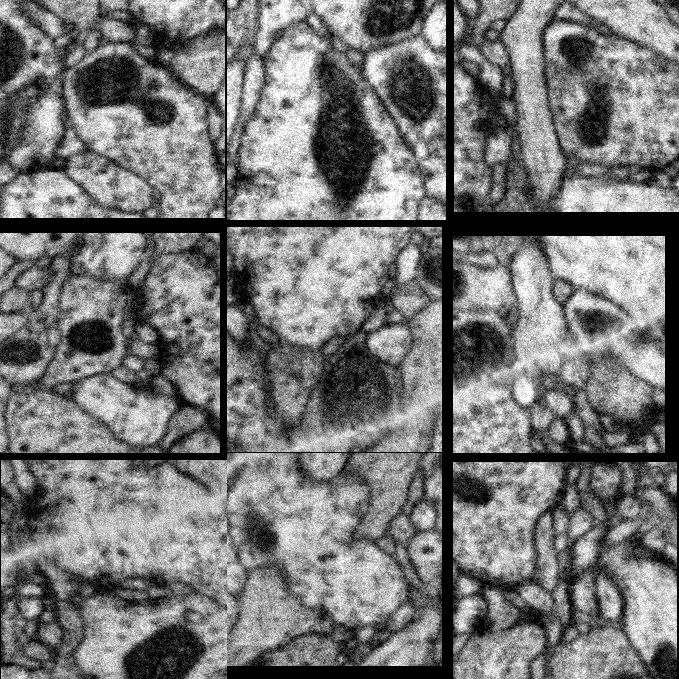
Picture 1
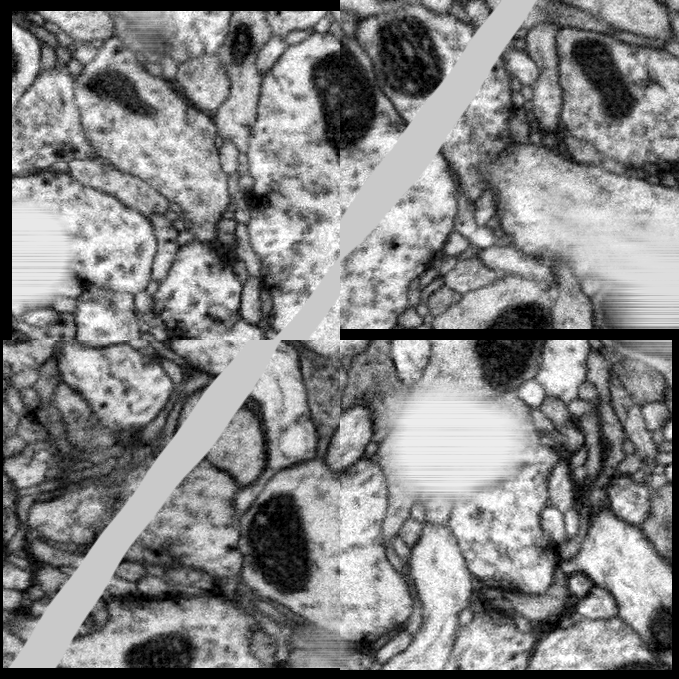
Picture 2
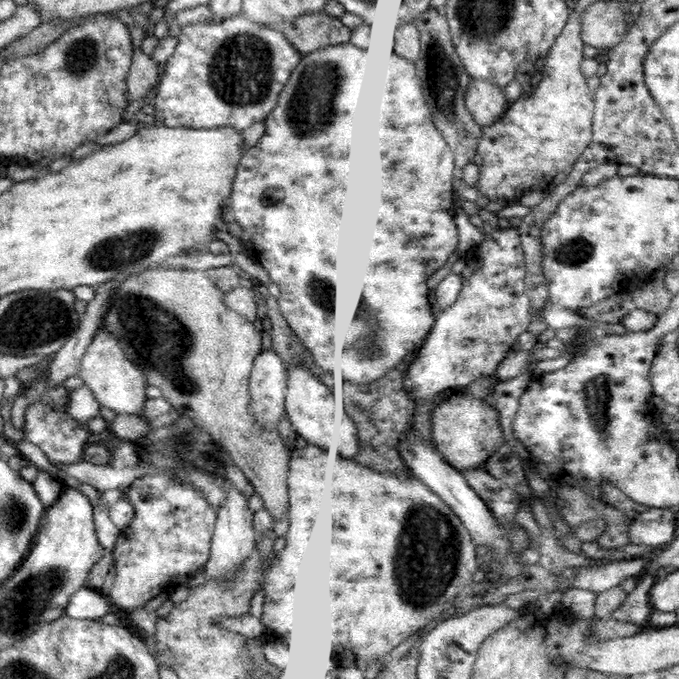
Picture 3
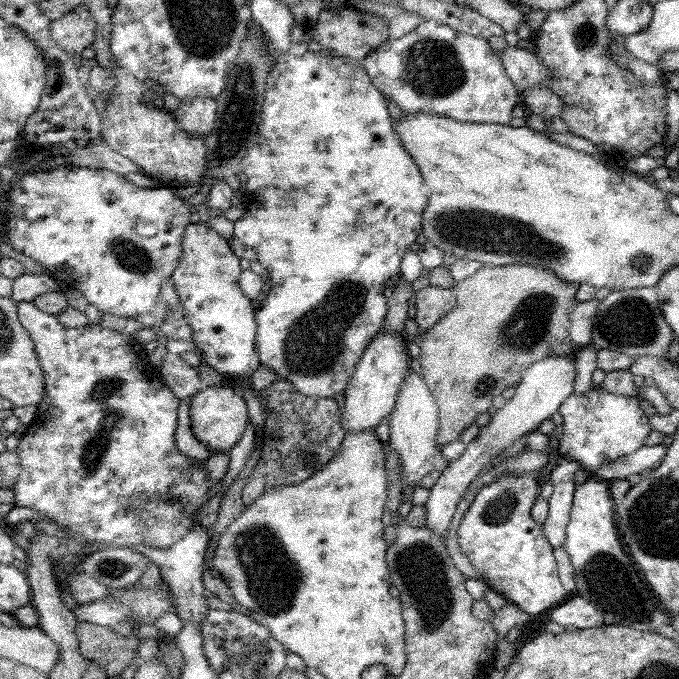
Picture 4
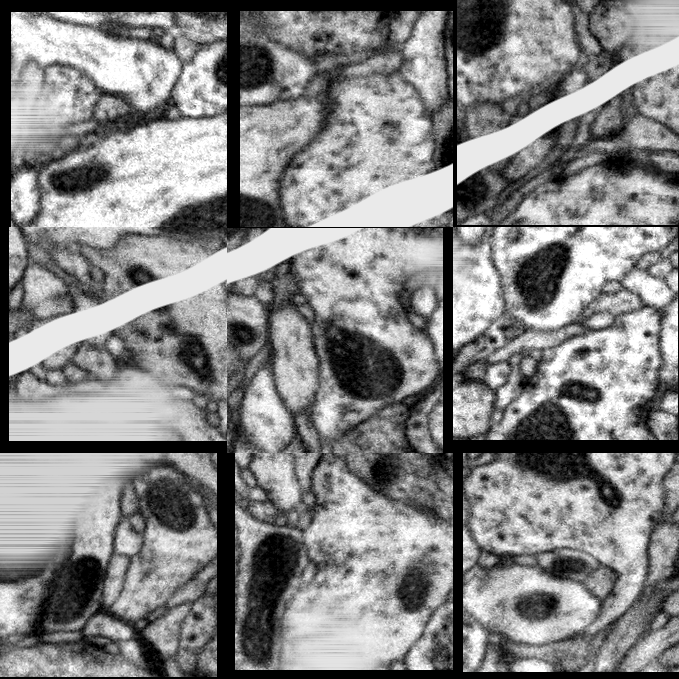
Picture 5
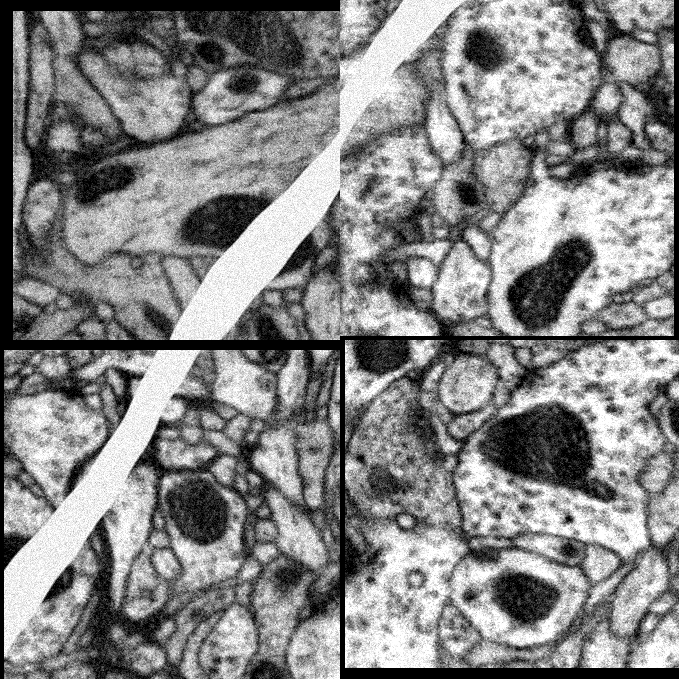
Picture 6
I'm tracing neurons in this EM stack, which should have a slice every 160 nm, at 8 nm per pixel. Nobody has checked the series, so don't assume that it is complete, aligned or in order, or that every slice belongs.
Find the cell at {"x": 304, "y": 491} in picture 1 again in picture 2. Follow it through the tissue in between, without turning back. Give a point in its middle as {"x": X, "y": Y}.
{"x": 324, "y": 543}

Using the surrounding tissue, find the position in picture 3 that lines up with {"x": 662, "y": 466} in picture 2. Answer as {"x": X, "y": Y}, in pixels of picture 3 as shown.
{"x": 9, "y": 460}

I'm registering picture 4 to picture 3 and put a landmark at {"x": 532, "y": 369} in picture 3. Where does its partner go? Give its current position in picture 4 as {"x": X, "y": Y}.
{"x": 162, "y": 366}

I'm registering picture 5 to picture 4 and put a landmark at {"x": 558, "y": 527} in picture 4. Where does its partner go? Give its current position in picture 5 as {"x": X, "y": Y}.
{"x": 117, "y": 538}

